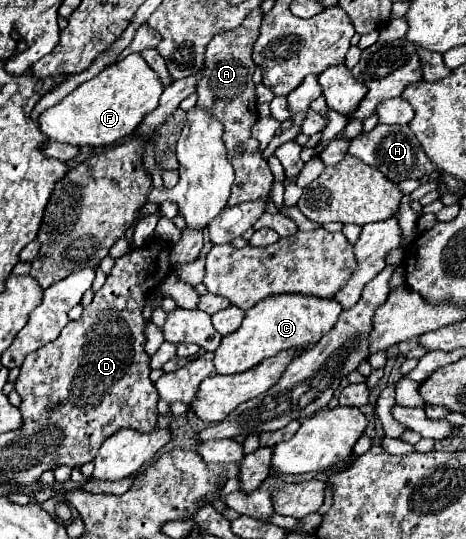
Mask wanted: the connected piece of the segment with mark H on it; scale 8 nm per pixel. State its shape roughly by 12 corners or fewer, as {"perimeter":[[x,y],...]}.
{"perimeter":[[377,125],[349,153],[393,183],[437,169],[407,125]]}

